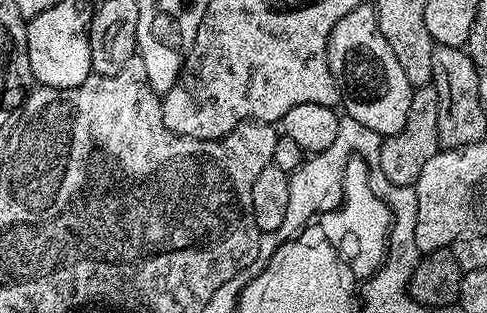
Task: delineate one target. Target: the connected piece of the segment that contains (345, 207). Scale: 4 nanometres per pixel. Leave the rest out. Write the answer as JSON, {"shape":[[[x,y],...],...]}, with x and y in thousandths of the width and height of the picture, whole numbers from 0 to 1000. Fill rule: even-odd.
{"shape":[[[723,502],[706,537],[702,597],[706,620],[698,665],[659,687],[655,728],[686,786],[690,808],[719,853],[735,895],[756,891],[780,856],[795,802],[795,757],[803,738],[803,665],[764,597],[758,569],[760,530],[739,502]]]}

